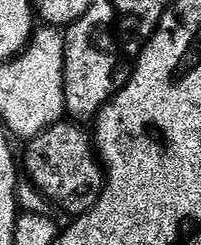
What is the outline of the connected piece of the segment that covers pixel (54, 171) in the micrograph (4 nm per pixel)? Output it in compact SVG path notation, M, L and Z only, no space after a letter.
M74 121L53 123L44 133L25 144L26 156L20 163L29 186L34 187L47 201L54 203L70 217L83 215L93 207L104 186L104 168L96 154L92 135L85 126Z

